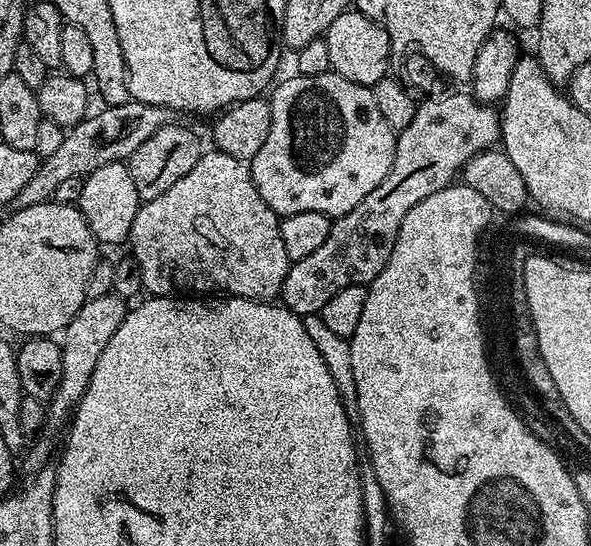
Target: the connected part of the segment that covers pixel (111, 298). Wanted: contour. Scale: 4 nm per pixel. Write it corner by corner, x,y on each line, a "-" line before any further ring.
111,292
99,298
87,298
85,304
80,308
80,312
76,312
76,316
68,323
61,335
60,345
62,347
62,359
64,360
64,372
58,385
58,391
55,392
54,397
48,403
49,429
58,430
62,425
65,427
71,421
72,415
78,407
78,402
85,396
88,384
92,380
92,372
100,360
100,352
104,352
104,348
108,348
108,340
112,340
112,336
116,336
116,328
120,328
120,324
125,320
128,305
126,306
125,300
117,298
116,295
117,293

